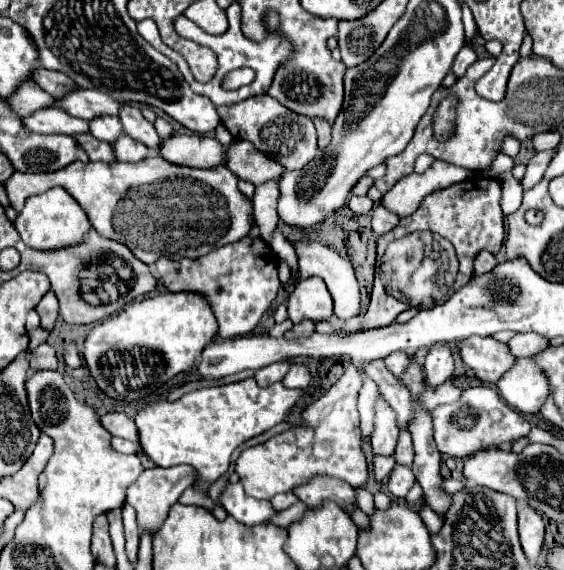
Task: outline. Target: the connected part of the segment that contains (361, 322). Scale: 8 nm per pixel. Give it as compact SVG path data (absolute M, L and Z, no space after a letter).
M376 277L368 311L360 317L352 317L346 323L342 323L340 331L342 333L356 333L356 331L366 331L366 329L388 327L406 309L408 309L408 305L404 305L402 301L396 301L392 295L388 295L384 291L384 285L380 283L380 277Z

